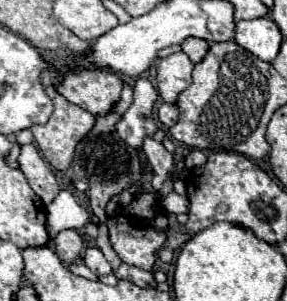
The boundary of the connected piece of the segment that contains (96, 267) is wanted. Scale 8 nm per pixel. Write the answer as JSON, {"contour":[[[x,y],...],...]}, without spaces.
{"contour":[[[93,245],[87,247],[83,259],[85,259],[85,265],[87,265],[95,275],[109,275],[109,273],[111,273],[111,265],[107,263],[107,259],[105,259],[105,255],[101,253],[99,247],[93,247]]]}

